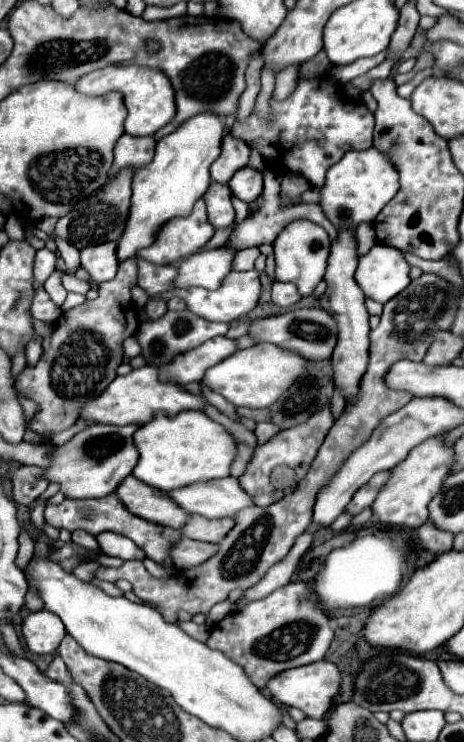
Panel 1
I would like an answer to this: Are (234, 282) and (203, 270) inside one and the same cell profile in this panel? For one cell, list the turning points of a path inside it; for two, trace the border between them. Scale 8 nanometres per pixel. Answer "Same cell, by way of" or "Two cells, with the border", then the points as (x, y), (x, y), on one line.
Two cells, with the border (174, 289), (181, 290), (200, 287), (215, 290), (219, 288), (222, 280), (231, 271)

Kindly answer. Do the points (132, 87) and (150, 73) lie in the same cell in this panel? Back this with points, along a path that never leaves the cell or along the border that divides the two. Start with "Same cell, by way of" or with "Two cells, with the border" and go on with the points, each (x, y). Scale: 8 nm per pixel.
Same cell, by way of (139, 76)

